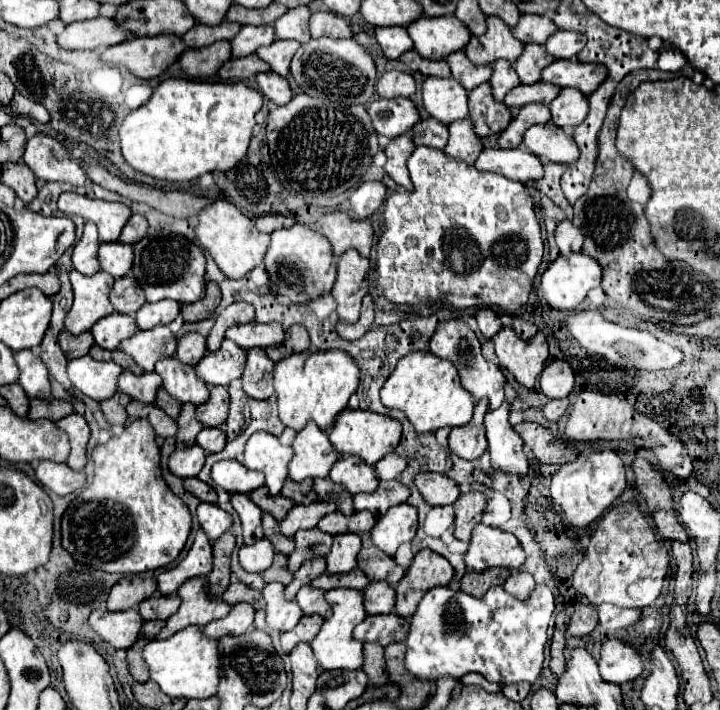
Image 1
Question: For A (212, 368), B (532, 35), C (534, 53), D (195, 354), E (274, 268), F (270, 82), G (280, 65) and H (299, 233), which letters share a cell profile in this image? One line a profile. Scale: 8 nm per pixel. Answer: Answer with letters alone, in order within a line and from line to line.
A
B
C
D
E H
F
G

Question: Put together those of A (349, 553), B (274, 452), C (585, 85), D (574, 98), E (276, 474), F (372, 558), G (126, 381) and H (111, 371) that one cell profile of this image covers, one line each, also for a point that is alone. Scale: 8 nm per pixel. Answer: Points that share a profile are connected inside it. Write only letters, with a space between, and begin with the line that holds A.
A
B E
C
D
F
G
H

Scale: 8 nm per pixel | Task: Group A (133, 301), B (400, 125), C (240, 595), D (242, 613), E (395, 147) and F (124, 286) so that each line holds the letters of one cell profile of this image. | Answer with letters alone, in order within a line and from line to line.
A F
B
C
D
E

